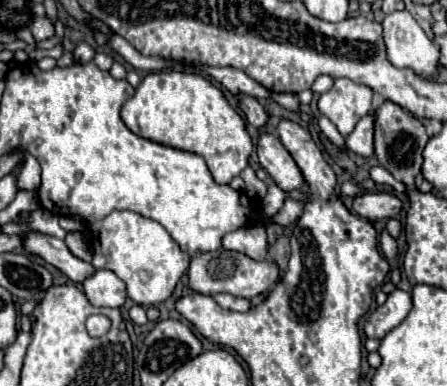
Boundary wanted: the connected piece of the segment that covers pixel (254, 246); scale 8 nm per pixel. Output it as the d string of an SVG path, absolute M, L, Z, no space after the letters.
M250 224L244 226L236 232L230 232L222 240L226 250L236 250L242 252L254 260L264 260L266 250L268 250L268 238L266 238L266 228L264 224Z

